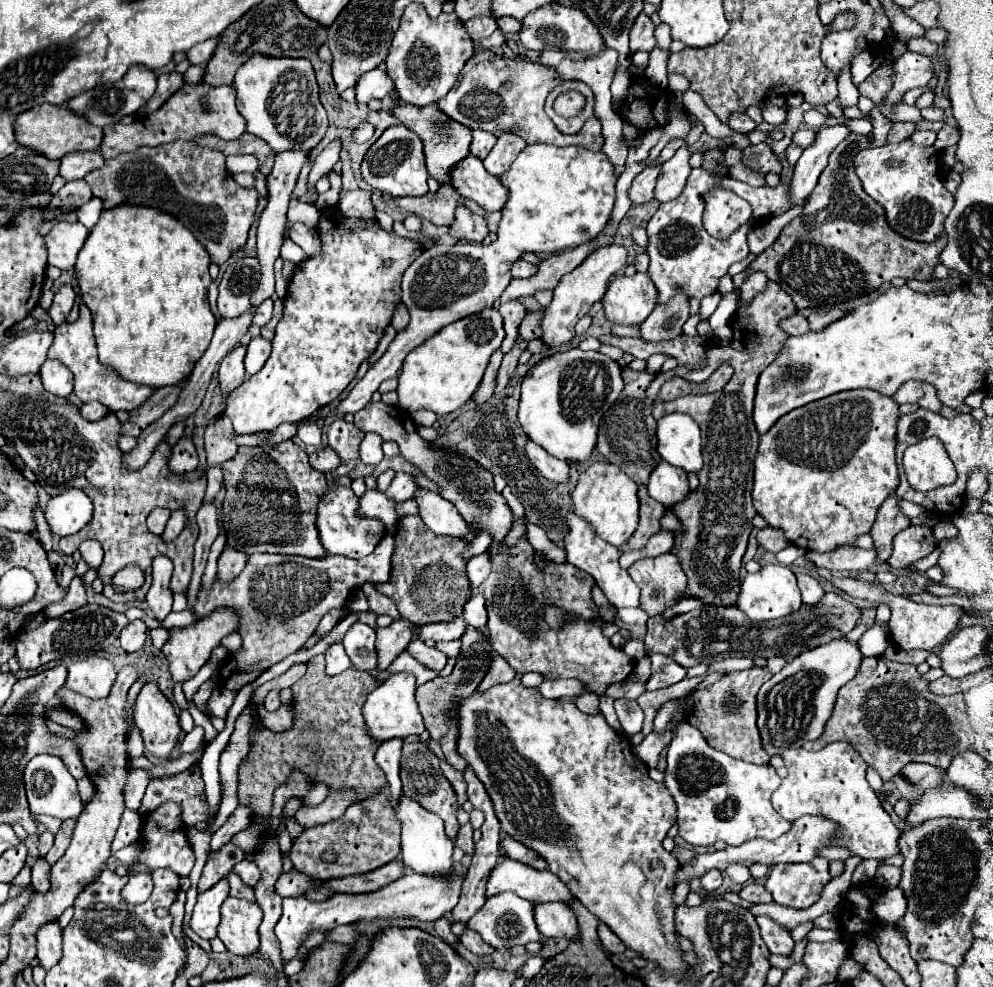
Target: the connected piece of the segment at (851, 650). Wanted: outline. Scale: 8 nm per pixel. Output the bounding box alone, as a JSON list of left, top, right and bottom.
[757,638,863,756]

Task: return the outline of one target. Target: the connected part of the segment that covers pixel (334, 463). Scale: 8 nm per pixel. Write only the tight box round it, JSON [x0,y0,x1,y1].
[309,446,341,472]

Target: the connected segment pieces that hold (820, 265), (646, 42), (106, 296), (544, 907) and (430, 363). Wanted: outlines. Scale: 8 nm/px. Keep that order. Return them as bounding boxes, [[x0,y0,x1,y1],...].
[[749,134,947,310],[631,12,655,52],[75,204,217,388],[535,902,577,938],[397,308,503,416]]

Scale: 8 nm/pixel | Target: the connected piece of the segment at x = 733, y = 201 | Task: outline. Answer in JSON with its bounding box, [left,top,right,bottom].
[705,190,751,238]

